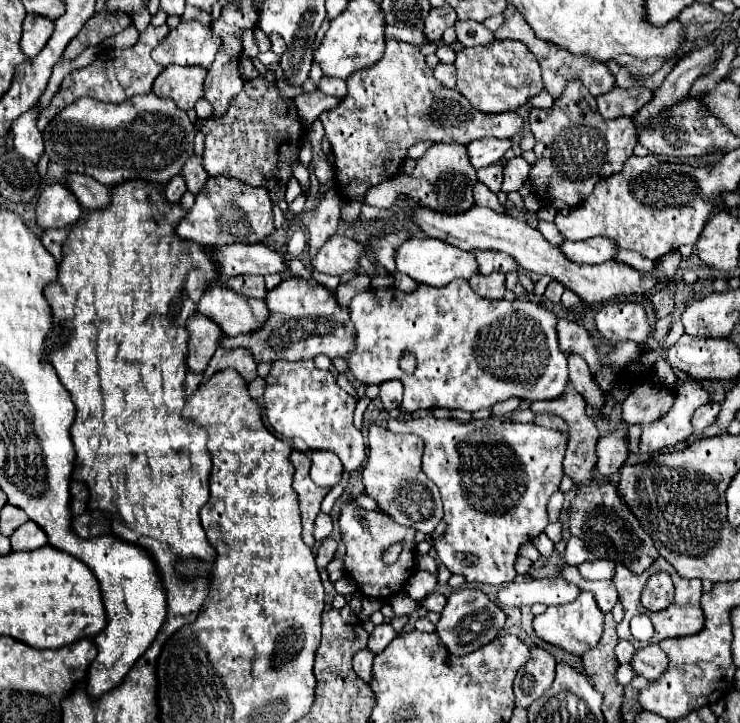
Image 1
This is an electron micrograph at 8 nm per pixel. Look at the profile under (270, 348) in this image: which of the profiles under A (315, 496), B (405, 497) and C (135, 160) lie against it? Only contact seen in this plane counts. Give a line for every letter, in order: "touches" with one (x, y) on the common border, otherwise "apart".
A: apart
B: apart
C: apart

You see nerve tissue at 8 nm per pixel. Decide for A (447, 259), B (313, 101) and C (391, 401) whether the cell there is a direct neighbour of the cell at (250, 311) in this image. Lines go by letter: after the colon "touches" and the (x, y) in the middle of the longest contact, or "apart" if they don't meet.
A: apart
B: apart
C: apart

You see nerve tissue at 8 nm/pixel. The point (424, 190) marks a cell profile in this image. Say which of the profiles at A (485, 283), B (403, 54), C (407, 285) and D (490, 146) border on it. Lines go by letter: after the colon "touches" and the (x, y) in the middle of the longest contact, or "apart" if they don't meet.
A: apart
B: touches (372, 186)
C: apart
D: touches (469, 158)

